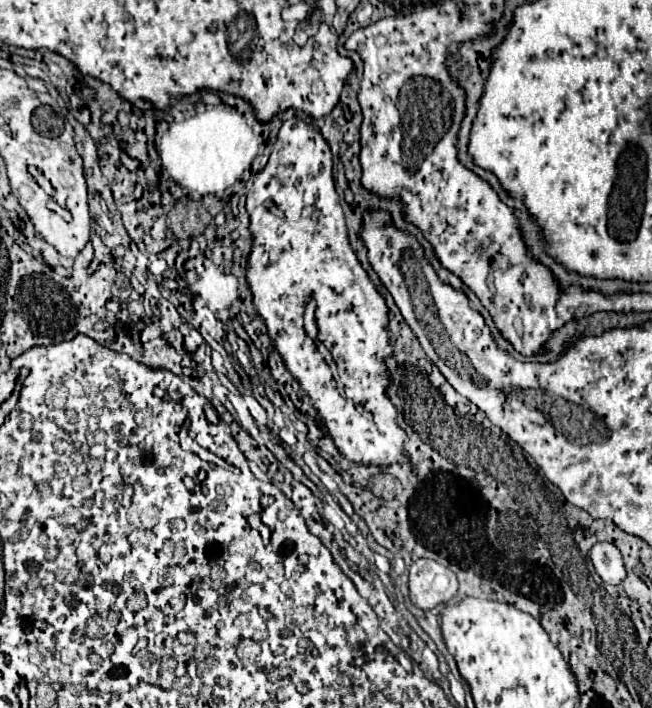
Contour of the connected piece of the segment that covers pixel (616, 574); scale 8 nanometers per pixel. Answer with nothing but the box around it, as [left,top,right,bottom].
[589,541,625,585]

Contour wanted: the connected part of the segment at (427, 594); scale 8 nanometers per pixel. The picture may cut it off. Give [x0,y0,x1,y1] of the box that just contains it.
[409,559,457,611]

